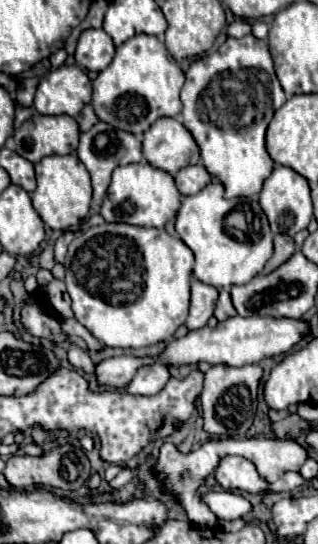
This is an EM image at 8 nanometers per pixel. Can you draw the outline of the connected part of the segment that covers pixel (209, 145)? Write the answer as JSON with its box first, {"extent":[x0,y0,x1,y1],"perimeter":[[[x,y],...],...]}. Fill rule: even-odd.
{"extent":[181,35,285,197],"perimeter":[[[247,35],[243,39],[229,37],[215,53],[195,59],[185,73],[181,101],[181,123],[195,137],[205,169],[225,185],[225,197],[251,197],[259,193],[263,181],[273,171],[273,159],[265,149],[265,131],[273,117],[273,111],[285,103],[285,93],[277,81],[267,43],[253,35]]]}

